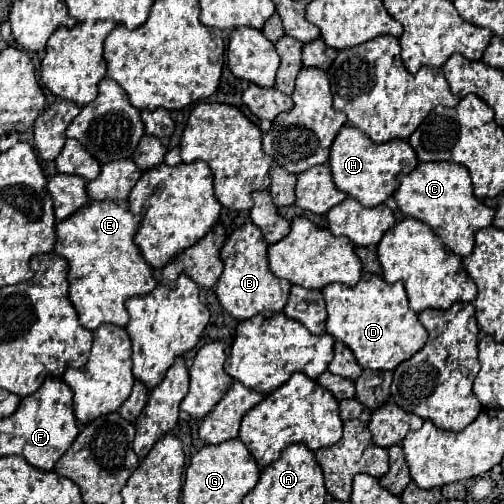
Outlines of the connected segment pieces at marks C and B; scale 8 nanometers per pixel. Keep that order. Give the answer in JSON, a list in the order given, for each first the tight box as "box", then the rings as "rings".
[{"box":[394,162,494,256],"rings":[[[420,162],[410,174],[400,174],[394,200],[404,216],[426,222],[458,256],[468,256],[472,252],[476,230],[490,226],[494,218],[494,210],[474,196],[468,170],[456,162]]]},{"box":[216,222,290,320],"rings":[[[246,222],[240,228],[236,228],[228,240],[224,242],[220,250],[220,258],[224,262],[224,272],[220,274],[216,282],[216,296],[226,312],[230,312],[238,320],[248,320],[256,314],[270,314],[280,312],[286,306],[290,282],[284,282],[282,278],[276,278],[268,270],[266,262],[266,240],[256,224]]]}]

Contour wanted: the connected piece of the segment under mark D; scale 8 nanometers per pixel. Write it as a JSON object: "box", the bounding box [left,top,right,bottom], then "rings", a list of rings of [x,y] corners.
{"box":[322,272,428,370],"rings":[[[364,272],[356,286],[328,284],[322,288],[322,294],[328,306],[328,334],[344,342],[354,352],[356,362],[362,368],[394,370],[400,362],[414,356],[428,338],[416,312],[408,306],[402,282],[388,284],[382,276]]]}

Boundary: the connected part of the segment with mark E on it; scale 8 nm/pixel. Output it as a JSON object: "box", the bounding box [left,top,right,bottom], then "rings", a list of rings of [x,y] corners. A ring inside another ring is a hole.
{"box":[54,202,156,330],"rings":[[[88,202],[72,218],[66,218],[64,222],[56,224],[56,246],[54,252],[62,256],[68,262],[68,282],[70,282],[70,300],[78,312],[80,324],[88,330],[96,330],[100,324],[116,324],[126,326],[128,324],[128,310],[124,306],[126,298],[148,294],[156,286],[156,272],[146,264],[142,258],[138,246],[134,244],[134,234],[138,228],[140,218],[134,216],[124,204],[120,202]]]}

